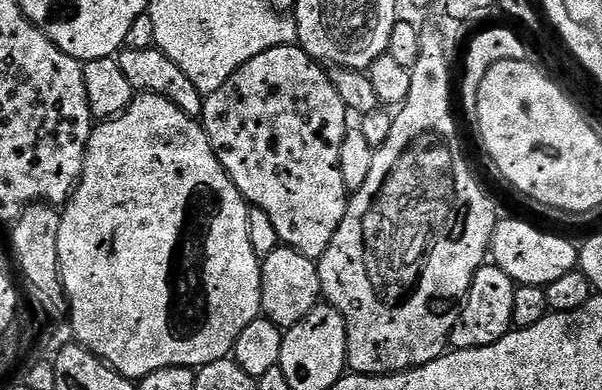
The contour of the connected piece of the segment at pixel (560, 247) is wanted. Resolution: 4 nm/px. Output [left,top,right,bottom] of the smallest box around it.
[491,220,580,286]

